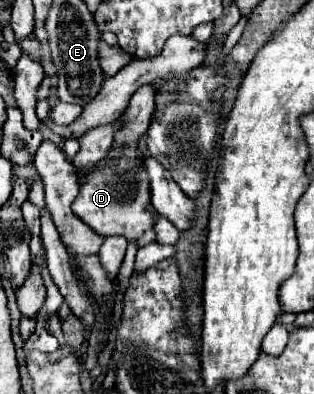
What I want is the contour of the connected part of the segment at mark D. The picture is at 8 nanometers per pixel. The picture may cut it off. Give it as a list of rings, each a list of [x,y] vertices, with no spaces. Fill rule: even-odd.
[[[144,84],[134,92],[130,104],[124,112],[126,120],[120,132],[114,138],[114,144],[106,156],[106,166],[98,172],[86,176],[80,184],[80,194],[72,204],[72,212],[88,224],[100,236],[124,236],[126,240],[138,240],[138,246],[152,242],[154,236],[154,220],[150,212],[146,212],[146,204],[150,202],[148,178],[142,168],[142,160],[136,156],[138,138],[148,130],[150,116],[156,110],[156,92],[152,84]]]

